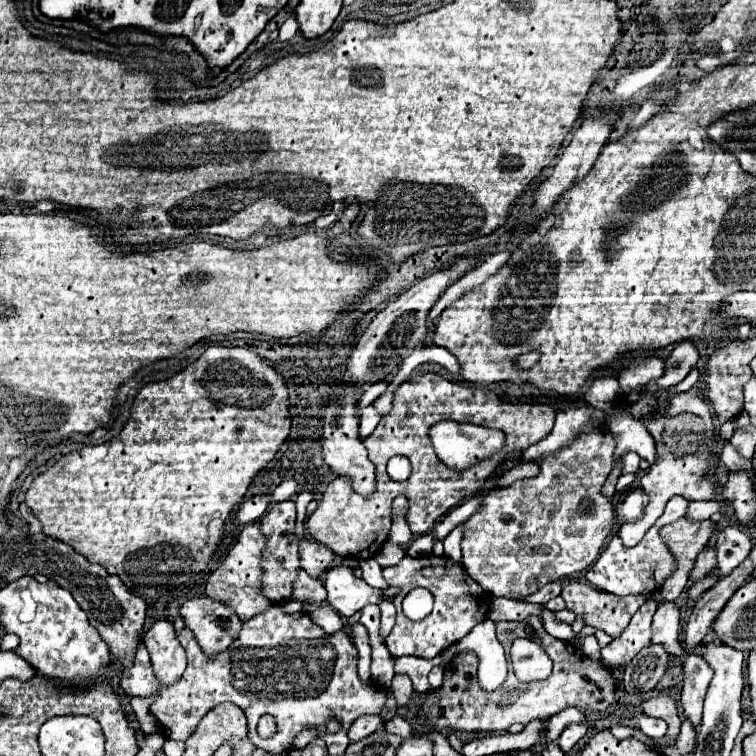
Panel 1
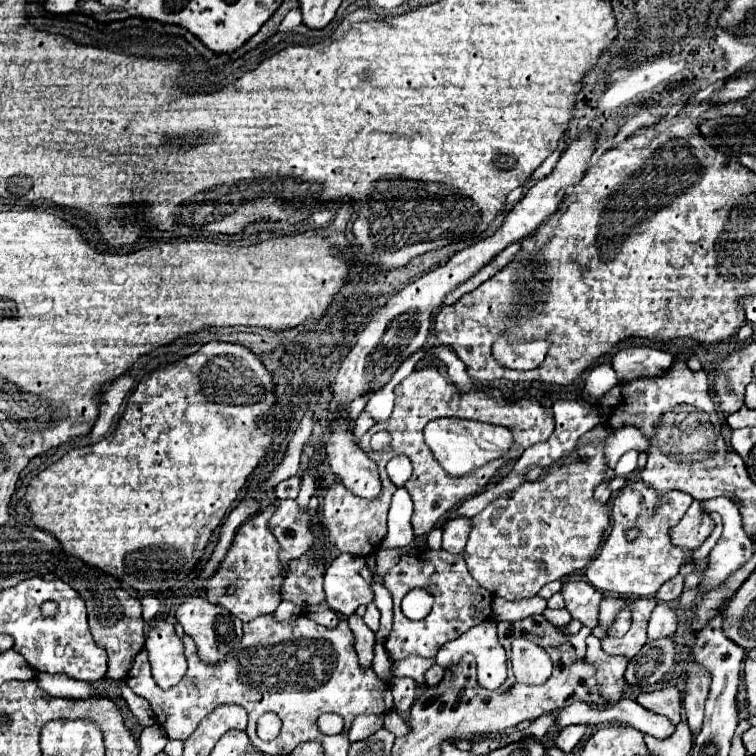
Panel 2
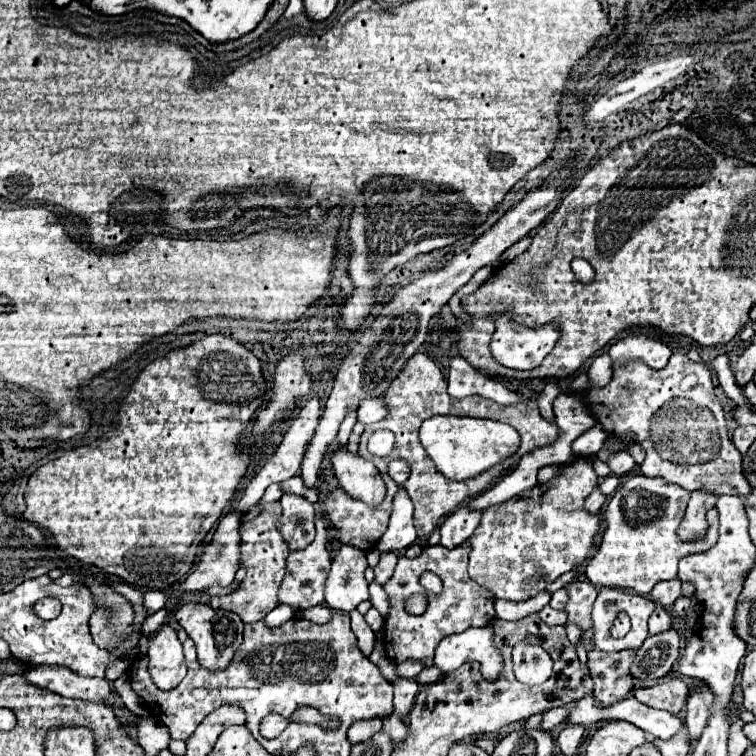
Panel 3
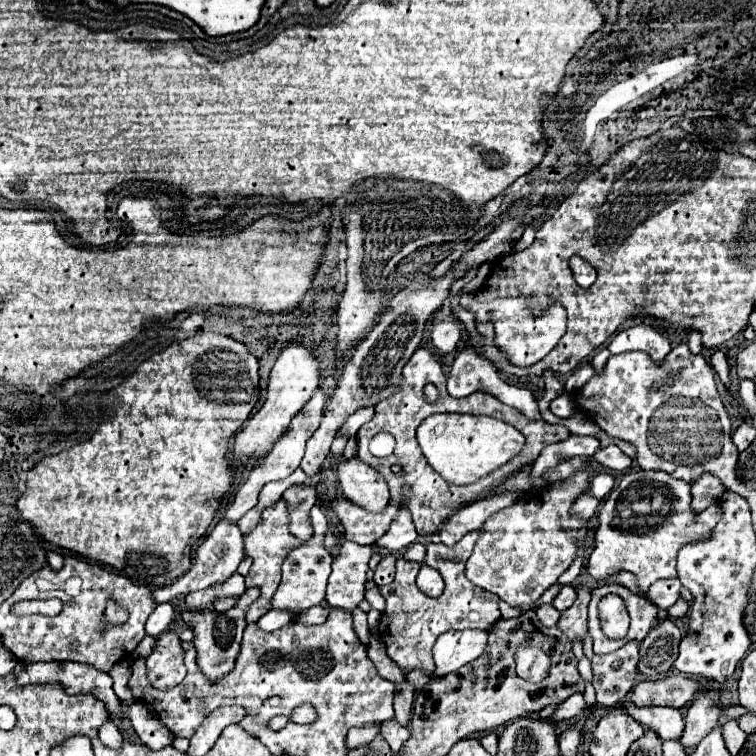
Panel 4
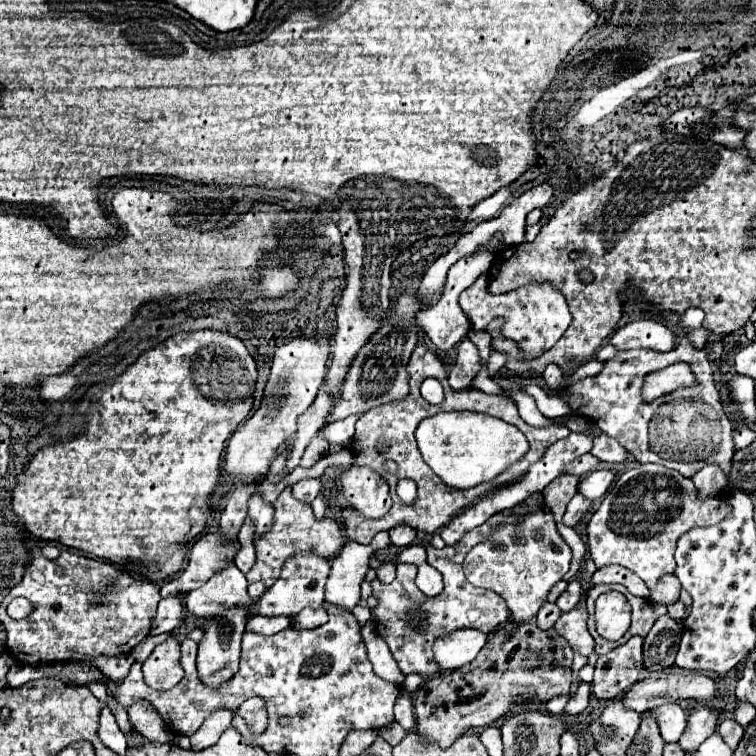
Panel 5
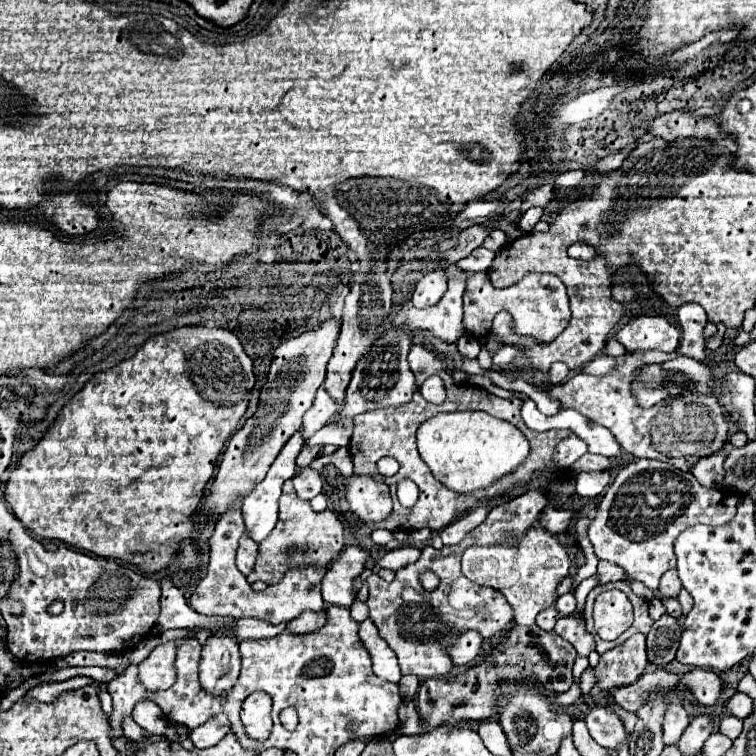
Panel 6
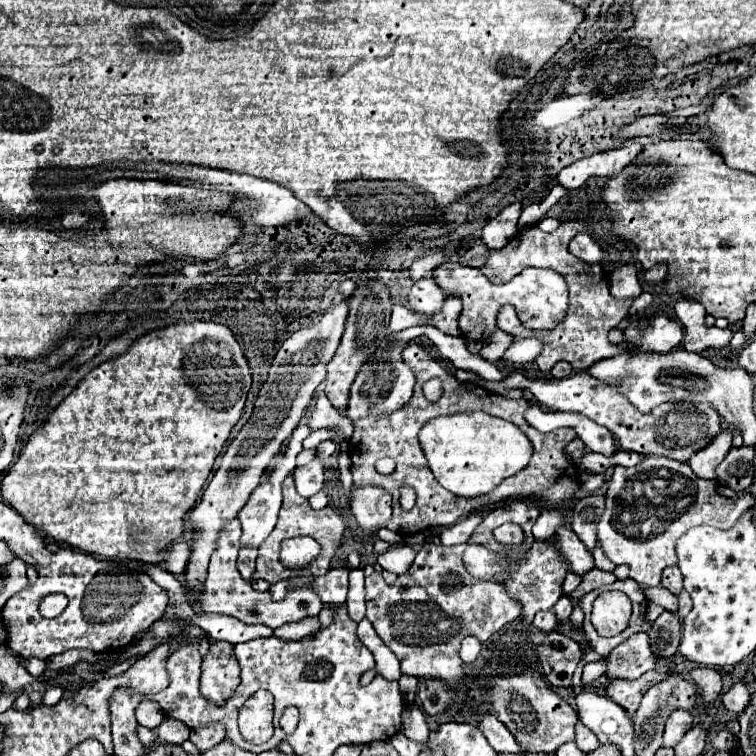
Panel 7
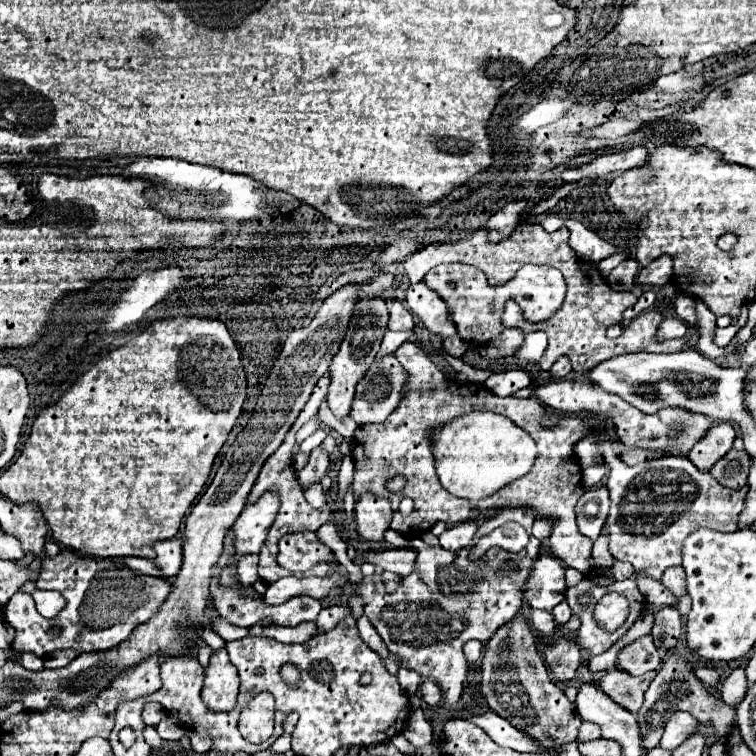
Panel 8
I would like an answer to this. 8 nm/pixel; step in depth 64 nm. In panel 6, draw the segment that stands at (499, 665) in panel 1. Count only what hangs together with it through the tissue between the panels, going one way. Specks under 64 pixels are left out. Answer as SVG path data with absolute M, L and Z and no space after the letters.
M466 630L450 646L446 646L446 654L450 654L450 660L456 666L466 666L478 656L480 646L482 646L482 636L476 630Z

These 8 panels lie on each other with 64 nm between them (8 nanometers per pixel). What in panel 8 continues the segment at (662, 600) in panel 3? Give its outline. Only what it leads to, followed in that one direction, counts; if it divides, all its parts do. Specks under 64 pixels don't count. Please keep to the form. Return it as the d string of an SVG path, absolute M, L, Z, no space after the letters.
M682 566L668 568L668 570L662 574L662 584L664 584L676 598L682 598L682 596L686 594L686 576L684 576Z

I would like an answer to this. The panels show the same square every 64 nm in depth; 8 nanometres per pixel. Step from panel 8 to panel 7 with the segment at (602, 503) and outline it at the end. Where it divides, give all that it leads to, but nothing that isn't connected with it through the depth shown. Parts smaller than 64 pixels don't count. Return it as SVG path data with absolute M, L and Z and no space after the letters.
M588 496L574 504L572 510L572 530L582 540L586 550L592 554L596 542L594 542L594 526L598 524L600 516L604 512L604 496Z

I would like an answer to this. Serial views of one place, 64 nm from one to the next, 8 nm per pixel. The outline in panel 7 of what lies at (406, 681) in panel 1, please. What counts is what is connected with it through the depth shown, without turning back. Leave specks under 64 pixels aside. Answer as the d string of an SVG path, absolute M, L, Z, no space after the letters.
M414 704L406 706L406 710L402 712L402 730L400 732L414 742L426 742L428 740L430 730L426 724L425 715Z

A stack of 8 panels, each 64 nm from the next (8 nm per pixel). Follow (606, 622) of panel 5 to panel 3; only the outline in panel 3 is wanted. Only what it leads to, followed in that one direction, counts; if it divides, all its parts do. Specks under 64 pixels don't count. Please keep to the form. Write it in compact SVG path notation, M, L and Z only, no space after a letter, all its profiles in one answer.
M620 612L620 614L616 616L616 622L614 622L610 634L612 634L612 638L622 638L628 630L630 630L630 618L628 618L626 612Z

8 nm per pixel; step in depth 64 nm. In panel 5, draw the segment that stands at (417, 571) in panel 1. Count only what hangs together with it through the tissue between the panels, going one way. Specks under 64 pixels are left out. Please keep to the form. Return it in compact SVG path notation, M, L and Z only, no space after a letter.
M500 512L498 516L492 516L484 526L470 530L460 542L456 542L454 546L444 546L442 550L436 550L432 544L426 548L428 550L428 564L438 568L438 572L442 572L444 576L444 590L442 594L428 598L424 596L416 586L414 586L414 578L416 578L416 566L412 564L396 564L396 578L392 584L382 584L378 580L372 580L372 588L374 588L374 596L378 598L378 606L372 610L376 614L376 630L378 634L386 640L386 644L390 646L390 652L394 656L394 660L398 662L402 674L420 674L424 678L430 678L434 674L438 674L438 664L434 662L434 654L432 654L432 644L436 638L446 636L458 628L476 628L484 634L490 634L494 630L498 630L504 622L508 622L510 614L506 608L506 602L502 598L498 598L498 594L494 594L492 590L484 590L484 588L476 588L466 580L462 564L468 550L478 544L478 540L486 540L494 528L494 524L502 522L506 512Z

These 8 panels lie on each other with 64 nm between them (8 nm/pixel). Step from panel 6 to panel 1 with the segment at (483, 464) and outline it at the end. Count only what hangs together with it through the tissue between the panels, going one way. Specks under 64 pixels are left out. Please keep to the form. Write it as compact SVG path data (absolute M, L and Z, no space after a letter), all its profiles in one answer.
M446 420L430 428L430 440L446 466L464 470L502 450L506 438L500 430Z

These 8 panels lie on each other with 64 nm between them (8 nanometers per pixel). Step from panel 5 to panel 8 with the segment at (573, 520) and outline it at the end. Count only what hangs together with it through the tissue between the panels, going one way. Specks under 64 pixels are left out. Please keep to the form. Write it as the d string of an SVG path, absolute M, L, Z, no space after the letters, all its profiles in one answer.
M538 518L532 526L532 534L538 538L538 540L544 540L552 534L552 526L550 526L550 520L548 518Z

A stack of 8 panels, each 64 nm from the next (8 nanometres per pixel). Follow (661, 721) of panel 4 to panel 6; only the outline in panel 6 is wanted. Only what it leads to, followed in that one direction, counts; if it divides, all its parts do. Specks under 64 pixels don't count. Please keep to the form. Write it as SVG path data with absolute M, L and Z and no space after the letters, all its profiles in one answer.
M670 704L666 714L664 714L664 722L662 722L662 732L664 732L664 744L676 744L682 736L682 732L686 730L690 718L688 712L684 710L682 704Z

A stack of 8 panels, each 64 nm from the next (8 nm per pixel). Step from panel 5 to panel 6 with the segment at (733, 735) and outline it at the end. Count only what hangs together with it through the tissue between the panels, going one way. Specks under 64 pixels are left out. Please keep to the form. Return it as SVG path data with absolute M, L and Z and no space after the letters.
M728 716L728 718L722 718L718 728L719 732L727 736L731 741L734 741L742 732L743 721L734 716Z

